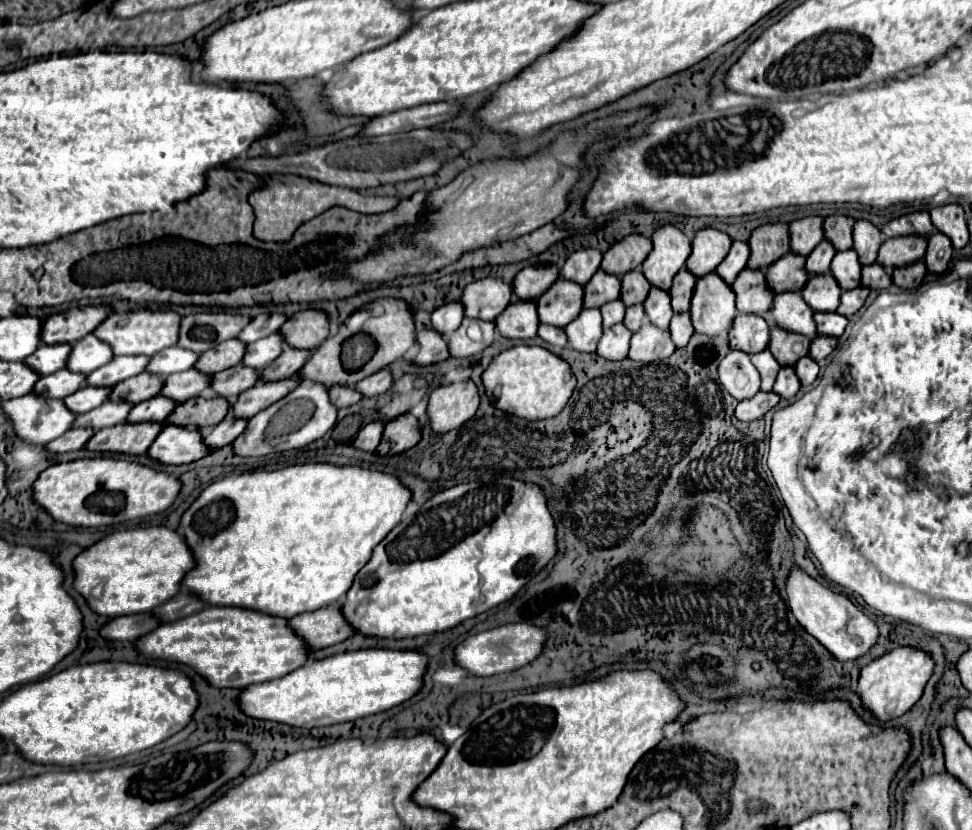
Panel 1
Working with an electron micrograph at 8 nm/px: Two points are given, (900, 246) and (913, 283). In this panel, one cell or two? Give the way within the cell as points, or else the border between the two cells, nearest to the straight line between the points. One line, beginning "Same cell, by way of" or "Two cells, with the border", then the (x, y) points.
Two cells, with the border (891, 269), (895, 267), (904, 267), (905, 265), (915, 263), (915, 261), (924, 260)

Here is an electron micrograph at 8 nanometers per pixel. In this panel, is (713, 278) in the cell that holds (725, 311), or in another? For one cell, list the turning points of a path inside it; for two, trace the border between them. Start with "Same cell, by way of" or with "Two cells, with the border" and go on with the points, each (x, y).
Same cell, by way of (723, 295)

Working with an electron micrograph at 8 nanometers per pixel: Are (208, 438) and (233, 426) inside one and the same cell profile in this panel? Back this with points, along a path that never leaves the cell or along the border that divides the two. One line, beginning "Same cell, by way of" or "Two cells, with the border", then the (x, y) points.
Same cell, by way of (224, 441)

